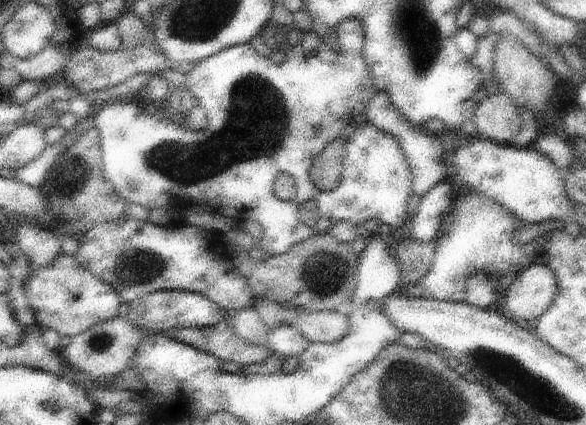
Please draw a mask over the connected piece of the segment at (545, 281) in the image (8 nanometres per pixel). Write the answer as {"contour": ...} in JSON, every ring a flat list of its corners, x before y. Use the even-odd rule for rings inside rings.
{"contour":[[539,258,523,270,507,288,499,309,515,321,538,321,558,293,555,273]]}

